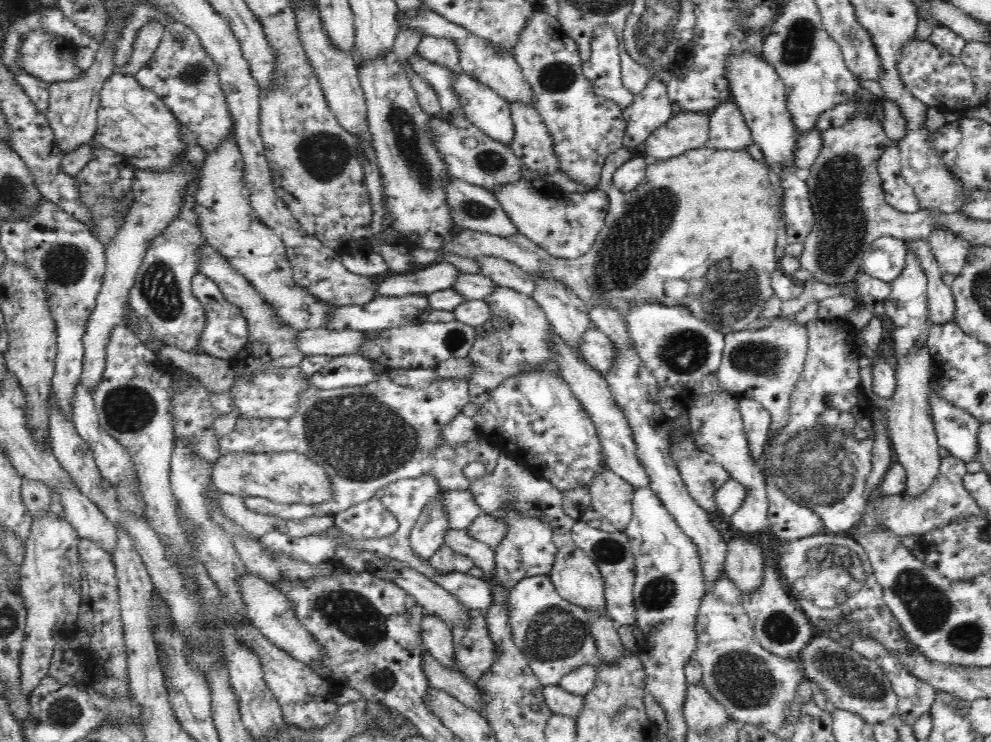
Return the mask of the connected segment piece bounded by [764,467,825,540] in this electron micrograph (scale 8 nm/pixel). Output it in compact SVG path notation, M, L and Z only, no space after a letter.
M768 467L764 468L764 473L769 500L768 524L772 534L784 540L796 540L824 532L820 515L786 496L775 484L774 475Z

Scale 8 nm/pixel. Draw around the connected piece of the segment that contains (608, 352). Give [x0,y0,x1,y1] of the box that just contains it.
[581,326,617,375]

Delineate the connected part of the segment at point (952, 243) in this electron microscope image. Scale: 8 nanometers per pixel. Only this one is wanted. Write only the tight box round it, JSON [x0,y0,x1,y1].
[927,228,972,276]

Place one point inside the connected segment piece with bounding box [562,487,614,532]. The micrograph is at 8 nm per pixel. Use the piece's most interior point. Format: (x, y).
(577, 503)

